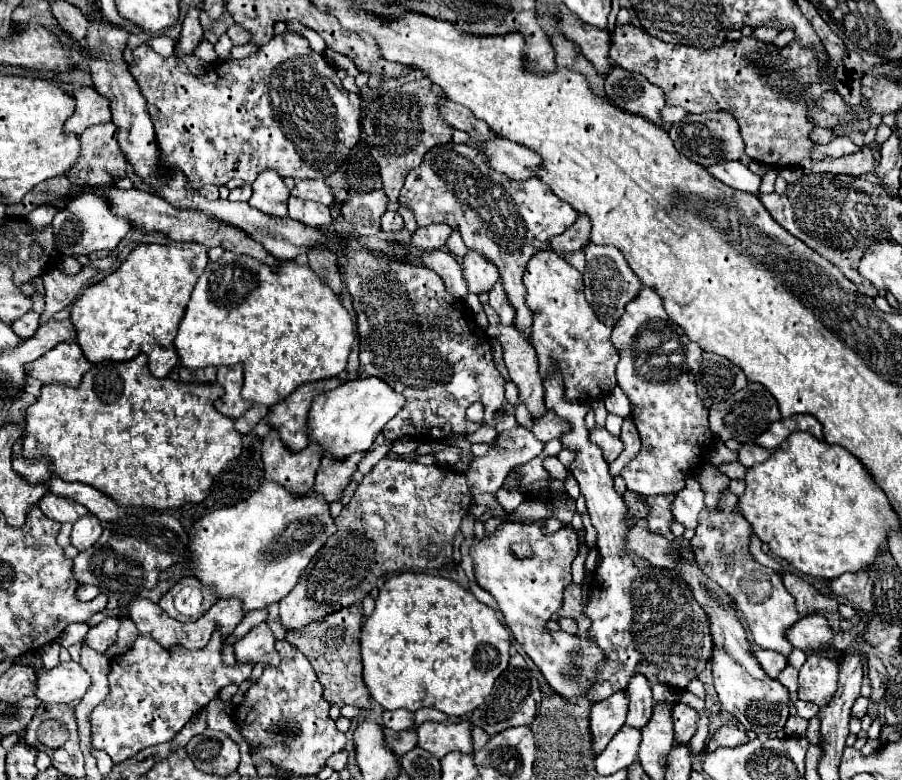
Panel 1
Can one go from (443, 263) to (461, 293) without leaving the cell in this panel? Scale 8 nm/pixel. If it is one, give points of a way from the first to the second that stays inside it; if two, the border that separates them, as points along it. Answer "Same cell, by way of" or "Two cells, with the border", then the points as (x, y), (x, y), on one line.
Same cell, by way of (455, 276)

